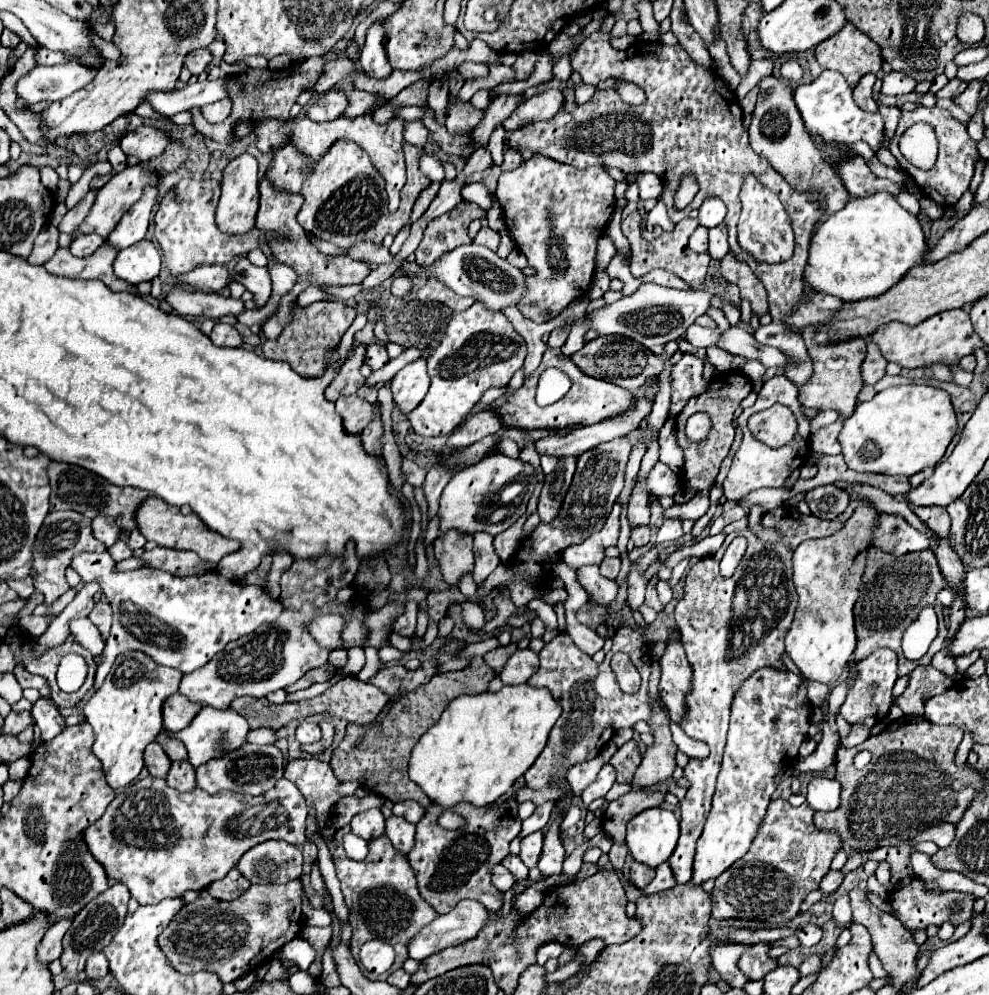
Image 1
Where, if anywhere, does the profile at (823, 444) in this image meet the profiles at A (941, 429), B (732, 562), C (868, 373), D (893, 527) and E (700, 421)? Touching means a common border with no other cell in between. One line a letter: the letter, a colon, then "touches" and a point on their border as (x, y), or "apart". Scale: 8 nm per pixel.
A: touches (838, 439)
B: apart
C: apart
D: apart
E: apart

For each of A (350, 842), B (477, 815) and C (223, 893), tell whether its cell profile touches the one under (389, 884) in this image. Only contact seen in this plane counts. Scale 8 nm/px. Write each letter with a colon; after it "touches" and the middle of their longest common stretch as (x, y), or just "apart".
A: touches (354, 859)
B: touches (417, 887)
C: apart

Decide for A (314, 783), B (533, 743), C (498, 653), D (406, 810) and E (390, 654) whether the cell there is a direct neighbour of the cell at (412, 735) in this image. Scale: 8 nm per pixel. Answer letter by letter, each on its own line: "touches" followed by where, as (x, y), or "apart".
A: touches (339, 778)
B: touches (423, 734)
C: touches (489, 666)
D: touches (409, 799)
E: apart

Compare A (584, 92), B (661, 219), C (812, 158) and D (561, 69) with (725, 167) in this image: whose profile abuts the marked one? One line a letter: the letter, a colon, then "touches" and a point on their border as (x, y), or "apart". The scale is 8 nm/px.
A: touches (588, 99)
B: touches (667, 210)
C: touches (785, 179)
D: touches (570, 64)

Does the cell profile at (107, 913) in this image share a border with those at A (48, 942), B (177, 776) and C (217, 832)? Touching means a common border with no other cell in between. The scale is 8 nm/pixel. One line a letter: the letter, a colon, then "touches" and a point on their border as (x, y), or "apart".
A: touches (62, 938)
B: apart
C: touches (126, 886)

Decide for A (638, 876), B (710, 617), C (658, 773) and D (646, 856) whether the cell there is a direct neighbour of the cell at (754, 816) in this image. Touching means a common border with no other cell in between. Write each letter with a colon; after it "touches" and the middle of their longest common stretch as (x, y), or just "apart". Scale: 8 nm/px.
A: apart
B: touches (721, 761)
C: apart
D: apart

